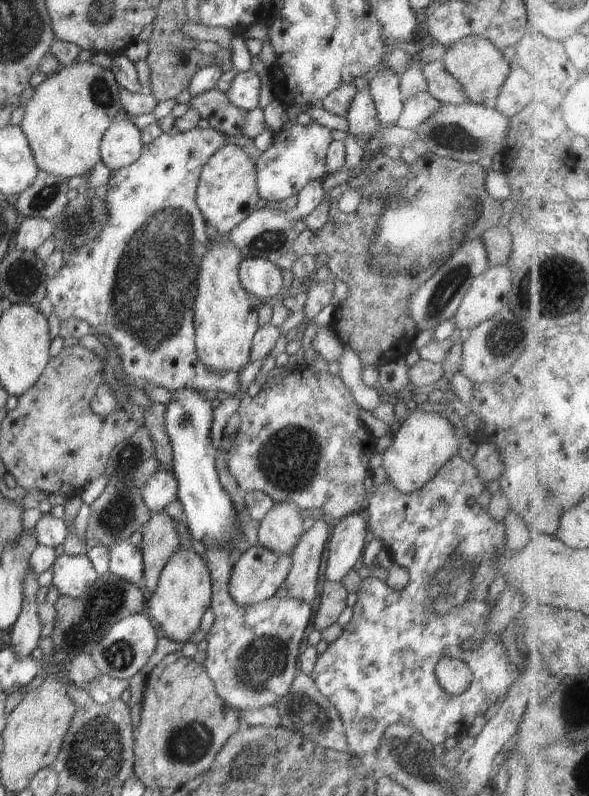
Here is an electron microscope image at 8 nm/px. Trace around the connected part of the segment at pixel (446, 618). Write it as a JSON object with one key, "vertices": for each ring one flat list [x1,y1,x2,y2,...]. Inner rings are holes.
{"vertices":[[460,455,450,458,448,462,438,471,438,474,429,480,428,483,420,487,420,490,414,490,410,493,402,493,387,480,384,484,374,487,369,493,368,499,366,500,364,514,367,518,368,524,370,524,370,530,374,533,374,536,378,540,382,540,384,546,389,550,392,555,393,560,403,566,409,572,410,582,406,588,400,590,394,590,390,588,386,581,377,579,376,577,366,577,361,580,360,589,357,591,357,601,353,606,353,615,344,628,342,628,342,634,332,643,328,644,328,648,322,654,318,655,316,658,316,664,311,671,310,676,314,680,315,685,318,687,320,694,324,695,324,698,328,699,328,702,332,703,332,706,336,708,336,712,340,714,342,719,342,726,344,726,344,734,346,734,346,740,348,741,348,746,350,746,351,753,354,755,361,752,371,753,376,755,378,752,378,746,384,738,384,734,390,729,393,724,408,724,412,726,412,730,418,734,422,734,428,742,433,745,442,745,448,738,452,736,461,736,468,731,474,718,484,714,490,706,496,702,499,702,508,692,510,686,516,682,518,674,520,672,519,663,515,659,515,654,513,652,513,642,512,640,502,639,501,636,491,636,486,630,488,630,488,619,490,618,490,611,493,609,491,606,486,606,484,602,476,602,471,600,478,594,476,590,476,585,480,580,481,574,490,571,490,574,494,574,497,570,498,564,496,564,497,559,507,551,508,546,515,541,516,533,514,527,510,523,510,520,494,520,490,513,488,512,488,505,490,504,491,494,488,491,487,485,482,483,480,476,472,463,462,460],[469,500,474,500,474,504,470,504],[491,636,491,640,488,644,482,646,474,646,470,650,462,649,462,643,468,639,473,642,486,643,486,639],[448,656,450,658,456,658,462,660,464,664,468,665,468,668,473,673,472,684,470,688,463,692,461,695,451,695,448,694,438,684,436,680,436,674,434,674,434,668,438,664,440,658],[362,720,374,720,374,730,372,732,366,732,360,724]]}

